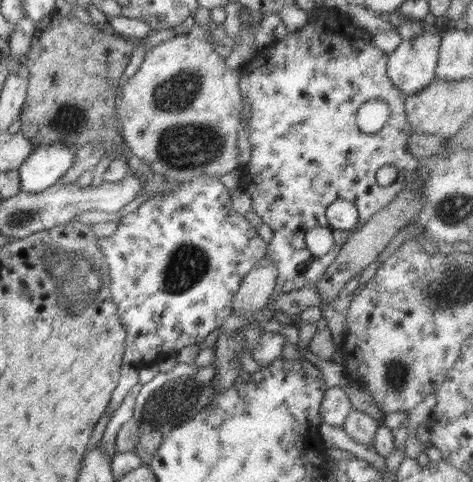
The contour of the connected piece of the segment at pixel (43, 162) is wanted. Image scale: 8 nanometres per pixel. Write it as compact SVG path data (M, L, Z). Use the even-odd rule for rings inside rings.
M50 144L32 149L17 168L20 192L33 194L54 187L72 167L76 150L66 144Z

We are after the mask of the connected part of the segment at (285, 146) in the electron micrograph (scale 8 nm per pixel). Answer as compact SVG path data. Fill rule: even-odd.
M324 6L317 7L316 10L311 12L310 18L306 20L306 26L303 26L300 30L294 30L294 32L286 32L284 39L278 39L274 43L270 44L265 49L257 51L254 54L254 58L247 64L242 72L239 72L239 88L240 93L242 93L242 102L248 102L248 122L246 122L246 134L248 134L248 142L250 142L250 159L246 165L239 166L241 171L241 189L250 194L252 202L252 212L256 212L260 218L262 218L261 223L266 224L272 228L274 235L268 244L265 245L265 256L268 256L272 260L272 264L276 266L276 272L278 276L276 277L275 294L279 292L290 292L291 290L298 290L298 288L313 286L326 278L326 268L330 266L336 260L338 252L344 242L348 240L350 234L352 234L353 229L348 231L332 229L334 235L334 247L330 252L322 256L314 256L306 247L304 236L306 232L316 228L318 226L328 227L328 219L326 219L326 210L334 200L347 200L354 203L359 212L357 227L364 226L364 223L373 215L384 208L387 204L390 204L391 200L396 198L402 189L408 184L408 179L412 177L418 166L419 161L408 148L409 136L414 134L412 127L408 125L407 117L405 114L405 101L406 94L400 93L387 78L387 55L381 52L378 48L375 48L374 44L371 44L374 36L371 35L369 31L358 27L357 24L352 22L348 18L347 14L335 11L334 8L326 8ZM369 100L378 100L384 102L391 111L391 119L389 120L388 126L384 126L382 130L374 134L363 133L357 126L357 113L362 104L369 102ZM384 166L394 166L398 170L398 178L390 184L389 186L380 186L376 181L376 172Z

